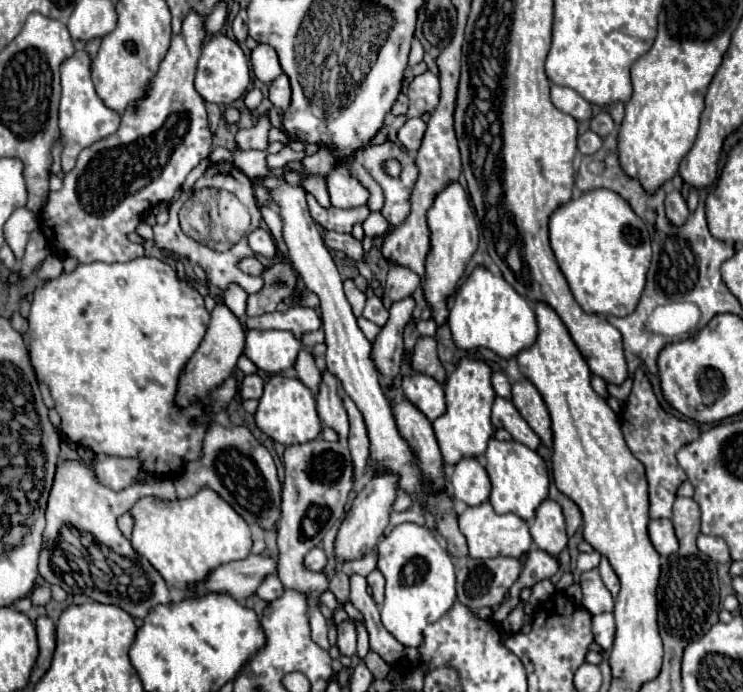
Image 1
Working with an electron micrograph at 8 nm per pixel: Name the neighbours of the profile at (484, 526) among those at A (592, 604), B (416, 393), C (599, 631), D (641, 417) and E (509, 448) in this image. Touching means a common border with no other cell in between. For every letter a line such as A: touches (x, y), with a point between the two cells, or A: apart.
A: apart
B: apart
C: apart
D: apart
E: touches (508, 513)

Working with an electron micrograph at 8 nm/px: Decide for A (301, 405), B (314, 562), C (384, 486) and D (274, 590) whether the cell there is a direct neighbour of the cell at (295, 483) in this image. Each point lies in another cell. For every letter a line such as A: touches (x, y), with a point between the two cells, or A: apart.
A: touches (304, 442)
B: touches (304, 558)
C: touches (345, 512)
D: touches (280, 579)

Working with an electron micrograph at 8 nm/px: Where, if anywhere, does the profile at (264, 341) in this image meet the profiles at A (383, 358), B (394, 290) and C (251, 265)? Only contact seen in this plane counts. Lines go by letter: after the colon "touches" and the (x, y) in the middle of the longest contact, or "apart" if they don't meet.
A: apart
B: apart
C: apart

